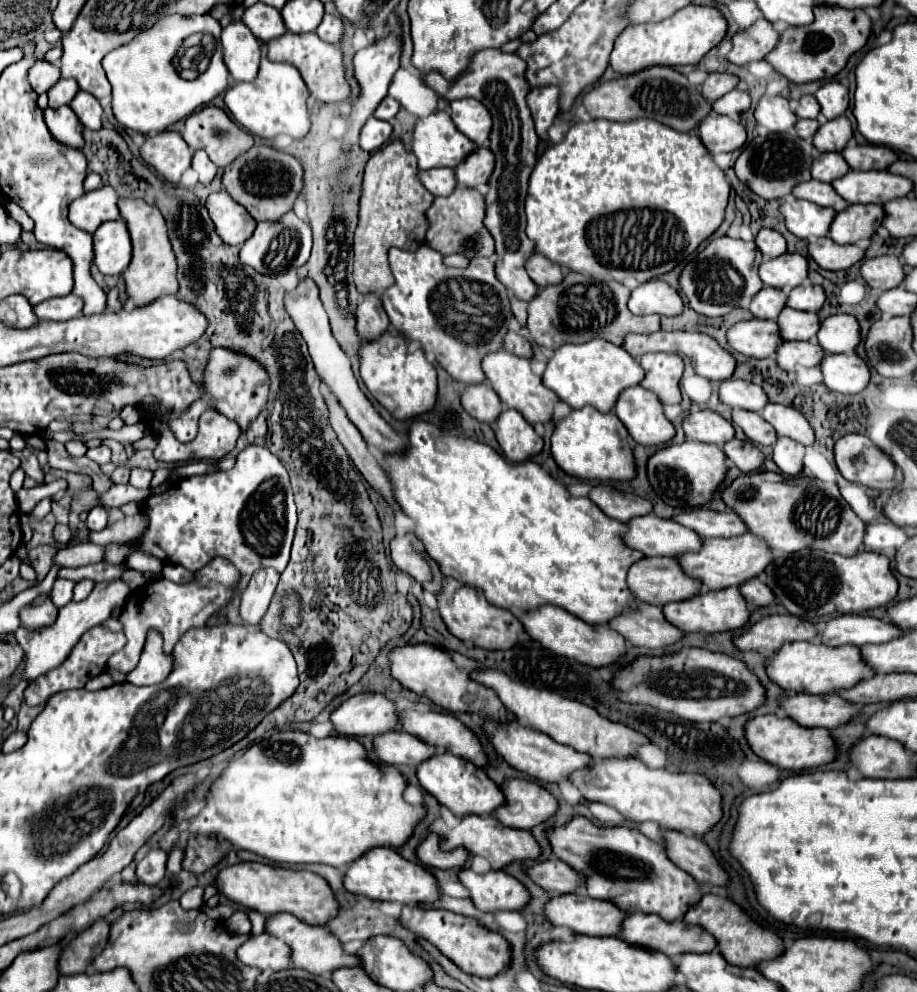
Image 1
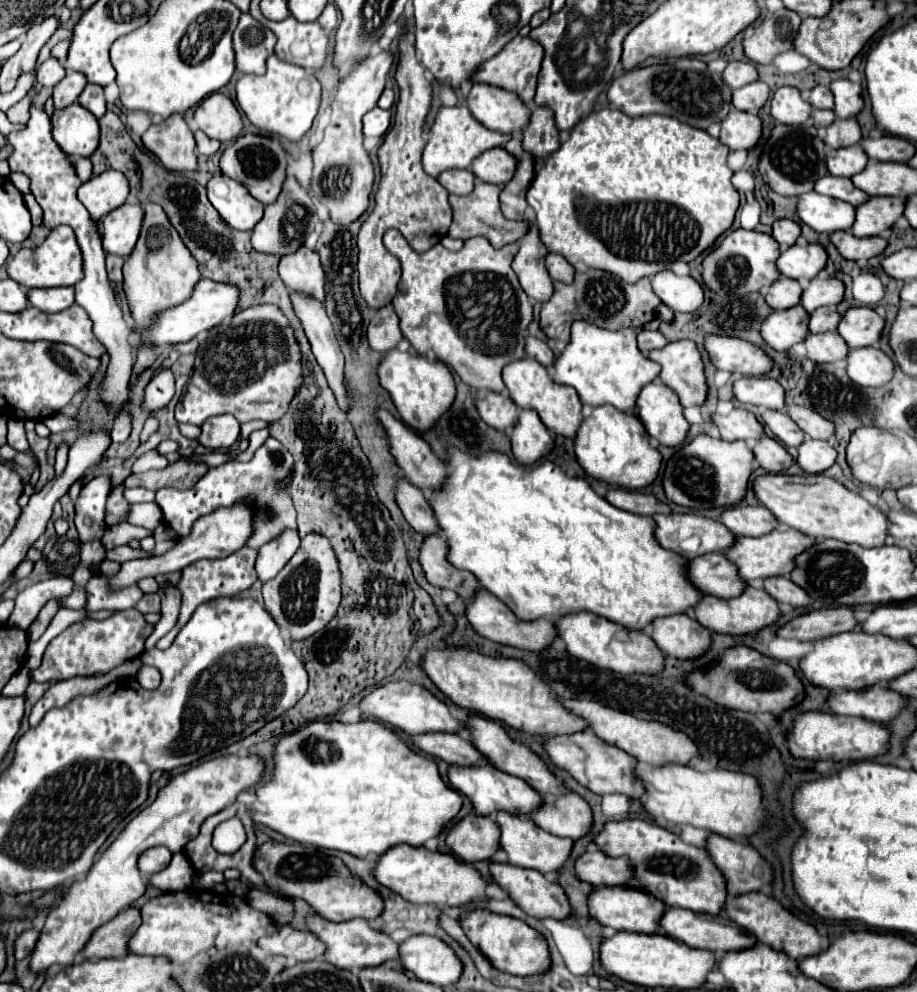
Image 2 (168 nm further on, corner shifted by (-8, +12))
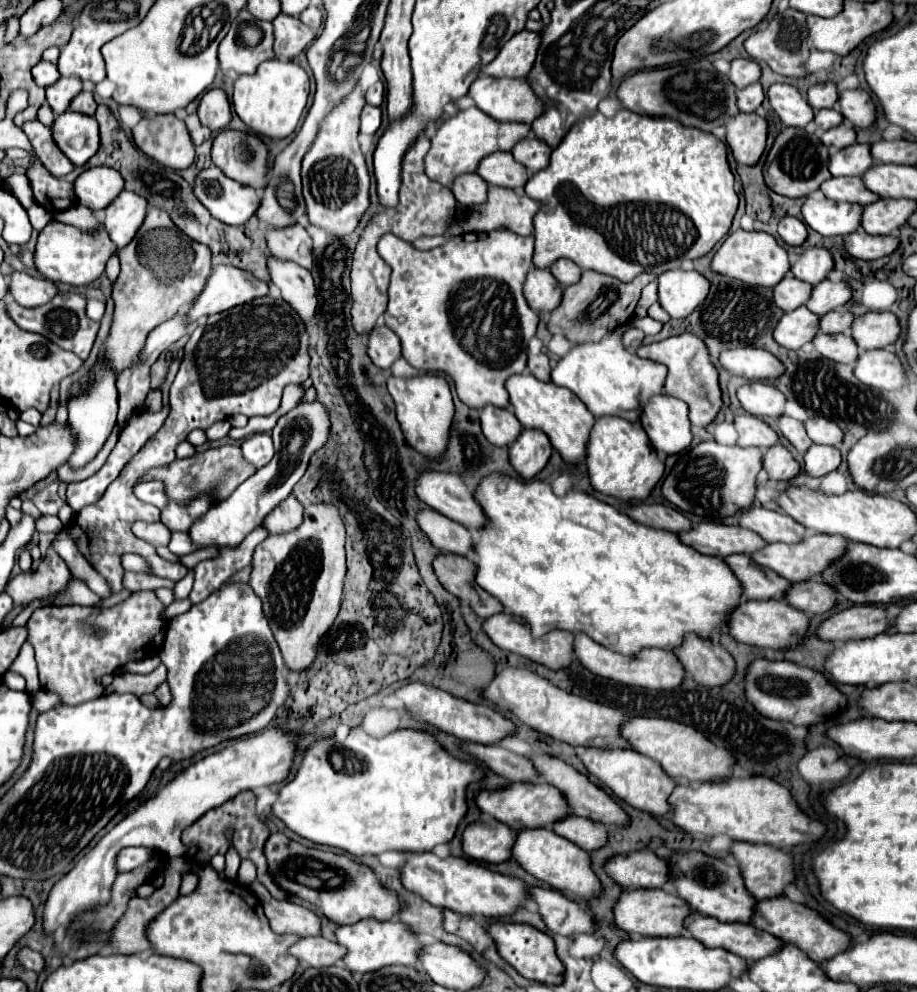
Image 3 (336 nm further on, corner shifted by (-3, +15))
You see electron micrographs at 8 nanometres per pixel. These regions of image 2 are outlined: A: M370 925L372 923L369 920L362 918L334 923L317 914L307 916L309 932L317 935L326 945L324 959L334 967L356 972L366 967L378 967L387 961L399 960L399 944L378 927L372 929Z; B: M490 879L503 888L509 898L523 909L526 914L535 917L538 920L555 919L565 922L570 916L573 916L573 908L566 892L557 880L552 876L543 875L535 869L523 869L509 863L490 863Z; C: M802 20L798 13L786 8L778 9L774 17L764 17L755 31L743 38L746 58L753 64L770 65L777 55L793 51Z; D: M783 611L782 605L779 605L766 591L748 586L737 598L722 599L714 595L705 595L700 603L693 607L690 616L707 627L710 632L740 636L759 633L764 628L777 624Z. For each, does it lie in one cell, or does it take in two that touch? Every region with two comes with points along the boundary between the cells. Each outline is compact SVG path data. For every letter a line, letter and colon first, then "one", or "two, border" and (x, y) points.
A: one
B: one
C: one
D: one

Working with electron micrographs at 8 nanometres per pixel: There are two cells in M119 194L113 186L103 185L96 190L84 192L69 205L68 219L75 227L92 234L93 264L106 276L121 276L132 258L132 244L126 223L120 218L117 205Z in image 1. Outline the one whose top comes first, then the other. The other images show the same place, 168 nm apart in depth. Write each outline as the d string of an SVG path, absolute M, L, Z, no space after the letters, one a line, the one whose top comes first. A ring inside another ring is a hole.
M108 185L84 192L69 205L68 219L75 227L93 234L102 223L120 218L119 198L115 188Z
M119 218L102 223L93 238L93 264L106 276L121 276L132 258L132 244L126 223Z

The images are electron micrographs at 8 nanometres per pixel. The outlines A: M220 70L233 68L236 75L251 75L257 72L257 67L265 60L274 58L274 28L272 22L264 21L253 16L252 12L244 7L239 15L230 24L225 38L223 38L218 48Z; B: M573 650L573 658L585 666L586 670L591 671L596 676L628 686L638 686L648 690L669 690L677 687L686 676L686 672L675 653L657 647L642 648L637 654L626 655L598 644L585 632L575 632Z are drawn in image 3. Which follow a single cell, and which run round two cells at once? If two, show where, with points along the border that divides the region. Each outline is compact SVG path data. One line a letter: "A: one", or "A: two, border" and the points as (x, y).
A: one
B: one

